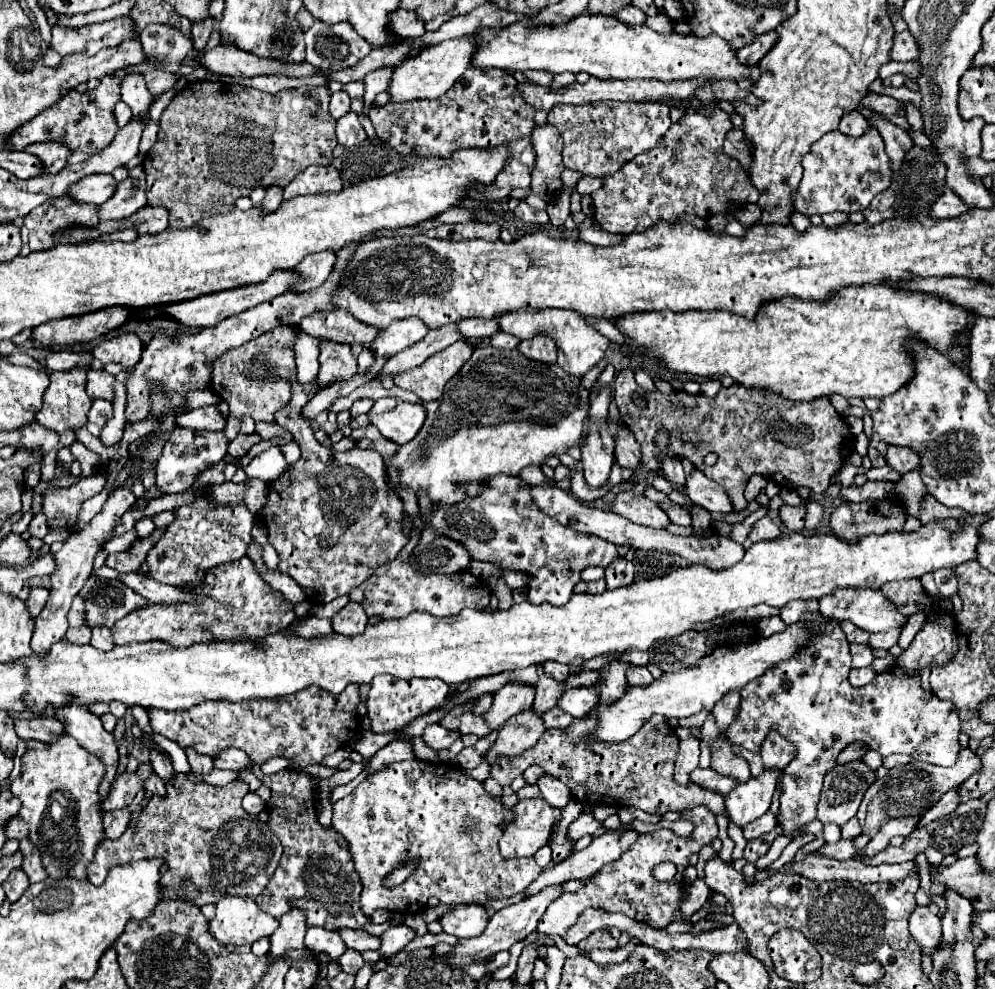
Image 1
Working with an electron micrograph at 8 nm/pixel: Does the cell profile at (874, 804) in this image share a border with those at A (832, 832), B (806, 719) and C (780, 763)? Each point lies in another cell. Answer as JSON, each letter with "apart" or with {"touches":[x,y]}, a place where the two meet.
{"A":"apart","B":{"touches":[938,764]},"C":"apart"}

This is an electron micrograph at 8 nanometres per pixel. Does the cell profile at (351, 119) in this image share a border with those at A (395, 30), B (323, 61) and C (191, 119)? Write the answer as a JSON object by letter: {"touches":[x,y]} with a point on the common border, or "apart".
{"A":"apart","B":"apart","C":{"touches":[335,132]}}

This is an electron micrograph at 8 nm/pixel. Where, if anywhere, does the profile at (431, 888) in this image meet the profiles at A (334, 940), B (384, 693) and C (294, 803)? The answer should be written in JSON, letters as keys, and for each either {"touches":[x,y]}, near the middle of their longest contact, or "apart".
{"A":"apart","B":"apart","C":{"touches":[354,869]}}

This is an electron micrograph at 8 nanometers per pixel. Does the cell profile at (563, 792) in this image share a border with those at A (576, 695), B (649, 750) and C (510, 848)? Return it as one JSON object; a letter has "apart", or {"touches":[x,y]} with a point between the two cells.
{"A":"apart","B":{"touches":[562,781]},"C":{"touches":[550,804]}}

